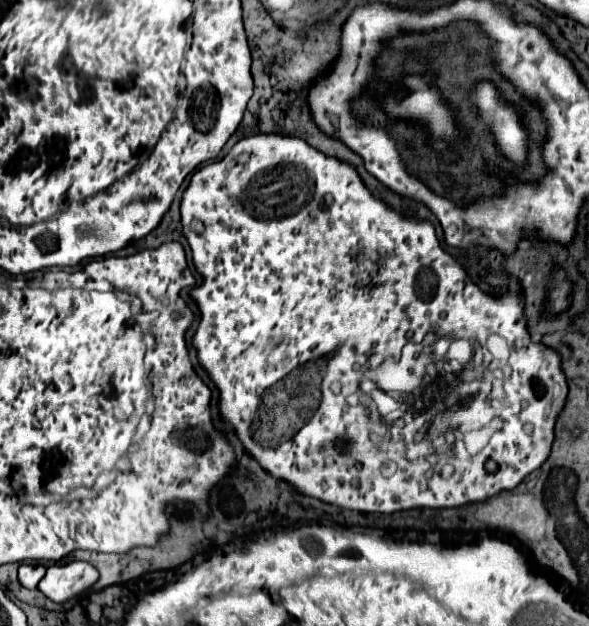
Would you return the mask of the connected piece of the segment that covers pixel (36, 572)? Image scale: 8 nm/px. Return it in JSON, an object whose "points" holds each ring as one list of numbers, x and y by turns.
{"points":[[21,564,19,566,19,582,25,588,37,588,43,576,45,576,45,566,41,564]]}

